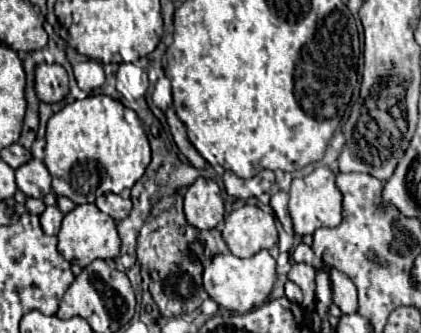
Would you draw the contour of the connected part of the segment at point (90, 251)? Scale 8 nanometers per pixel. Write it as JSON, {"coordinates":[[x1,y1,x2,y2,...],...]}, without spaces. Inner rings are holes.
{"coordinates":[[89,202,77,204,71,212,67,212,63,216,57,240,59,240,59,244,57,244,59,254,67,262,75,260,81,268,87,266,89,262,93,262,93,258,105,258,105,260,115,258,119,254,119,246,121,246,121,240,115,230,115,220,109,218,107,214,103,214,101,210,97,210,97,206,89,204]]}

